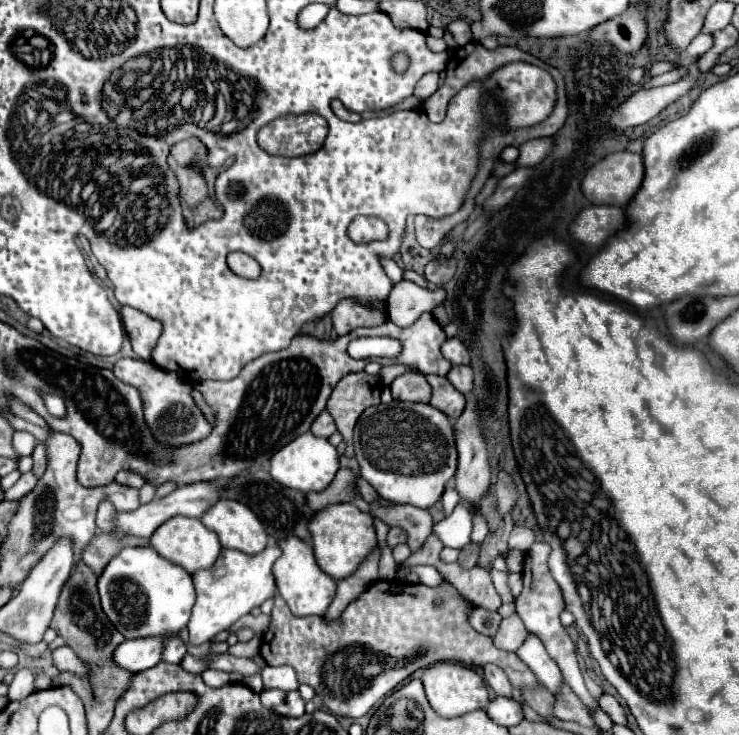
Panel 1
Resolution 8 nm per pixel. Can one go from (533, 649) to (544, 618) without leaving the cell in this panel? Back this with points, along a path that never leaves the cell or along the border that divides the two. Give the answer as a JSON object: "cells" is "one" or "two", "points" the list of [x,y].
{"cells":"two","points":[[529,632],[534,633],[534,635],[537,635],[542,640],[546,651],[562,670],[566,683]]}

